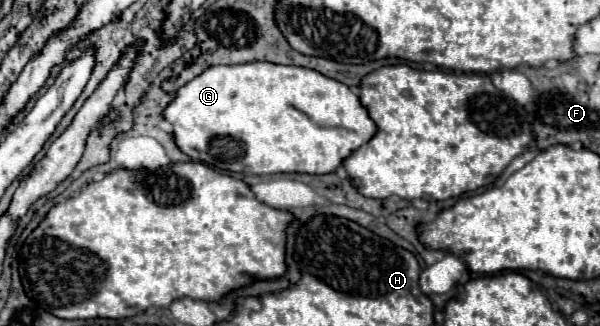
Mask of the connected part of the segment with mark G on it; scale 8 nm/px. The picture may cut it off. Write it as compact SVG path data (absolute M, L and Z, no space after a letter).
M266 61L206 69L176 93L164 117L174 125L176 145L192 161L252 175L334 173L378 131L344 83L312 69Z

